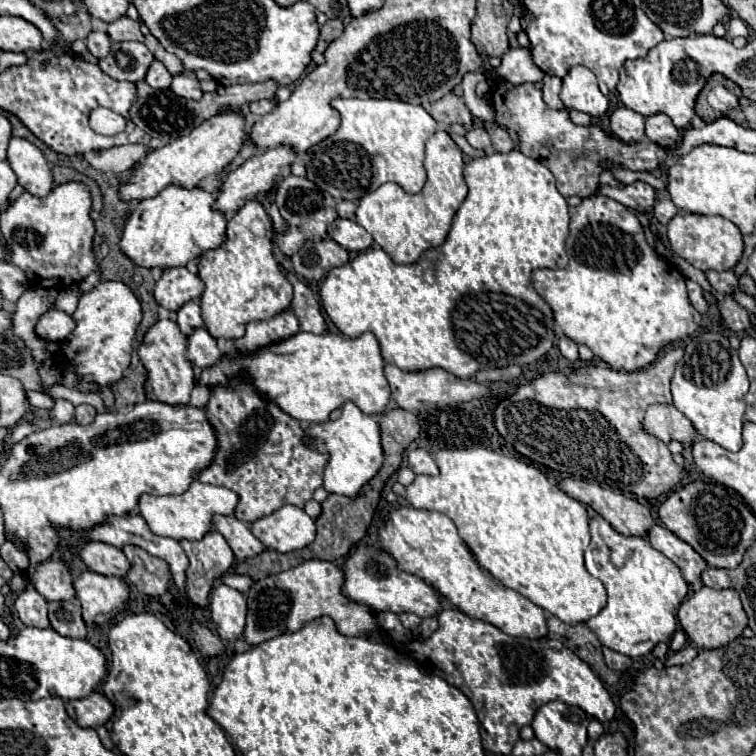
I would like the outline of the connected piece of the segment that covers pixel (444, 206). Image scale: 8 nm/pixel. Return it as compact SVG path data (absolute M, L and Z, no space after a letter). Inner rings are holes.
M438 129L428 139L426 149L434 151L434 163L438 165L434 165L434 181L428 179L420 193L410 195L404 193L400 185L384 183L376 191L364 195L356 209L356 223L372 235L372 239L392 257L394 263L416 263L426 249L442 245L450 231L452 217L468 193L462 177L462 151L450 135L444 129Z

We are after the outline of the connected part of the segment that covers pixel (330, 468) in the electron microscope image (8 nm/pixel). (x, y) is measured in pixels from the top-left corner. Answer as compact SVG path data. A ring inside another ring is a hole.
M352 401L344 403L342 417L338 421L326 421L322 425L310 425L306 429L310 437L316 439L316 449L326 451L330 455L330 463L324 471L324 487L328 493L356 497L358 491L378 473L382 465L382 445L380 445L380 429L378 423L362 413Z

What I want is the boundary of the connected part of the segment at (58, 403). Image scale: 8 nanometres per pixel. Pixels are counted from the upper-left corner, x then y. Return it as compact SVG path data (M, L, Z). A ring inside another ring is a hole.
M54 399L54 407L50 409L50 417L56 423L68 423L74 419L74 405L64 399Z

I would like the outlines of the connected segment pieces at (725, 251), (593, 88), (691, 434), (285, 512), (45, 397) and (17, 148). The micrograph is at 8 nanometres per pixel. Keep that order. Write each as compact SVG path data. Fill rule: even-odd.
M678 211L678 215L674 215L666 227L666 237L676 255L684 257L690 265L702 271L734 269L734 265L740 261L744 251L744 243L738 227L722 217L708 217L708 215Z
M582 65L572 67L562 79L560 99L566 109L576 109L592 117L600 117L608 109L608 99L600 93L596 77Z
M656 403L646 409L644 427L664 443L670 443L672 439L680 443L690 443L696 439L696 429L692 421L684 413L680 413L674 405L666 403L664 405Z
M284 505L272 515L254 521L250 529L254 535L258 535L266 549L274 549L278 553L304 549L314 541L316 535L314 519L310 519L304 509L294 505Z
M27 391L26 396L29 405L36 408L49 409L53 406L53 399L46 393L38 391Z
M10 139L6 161L10 163L18 185L24 187L34 197L46 197L52 187L52 171L48 167L48 161L44 159L42 151L32 145L26 139Z

